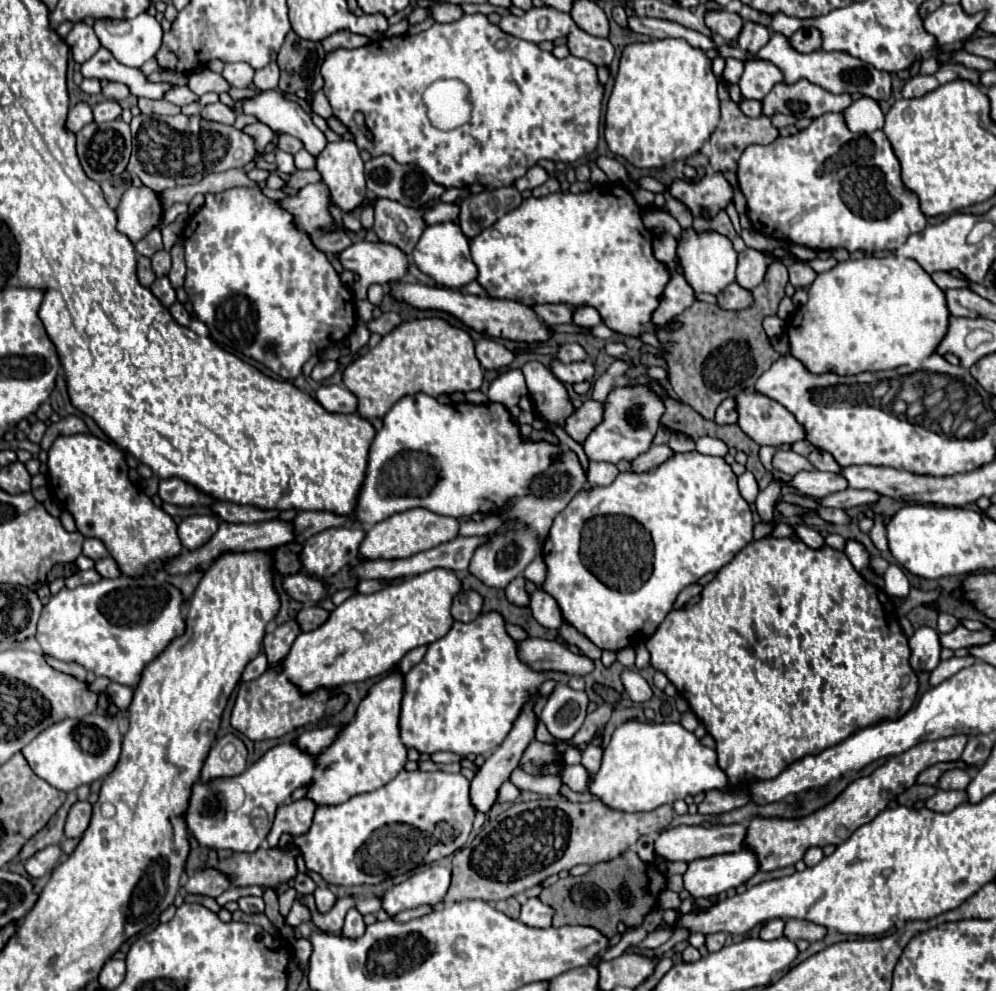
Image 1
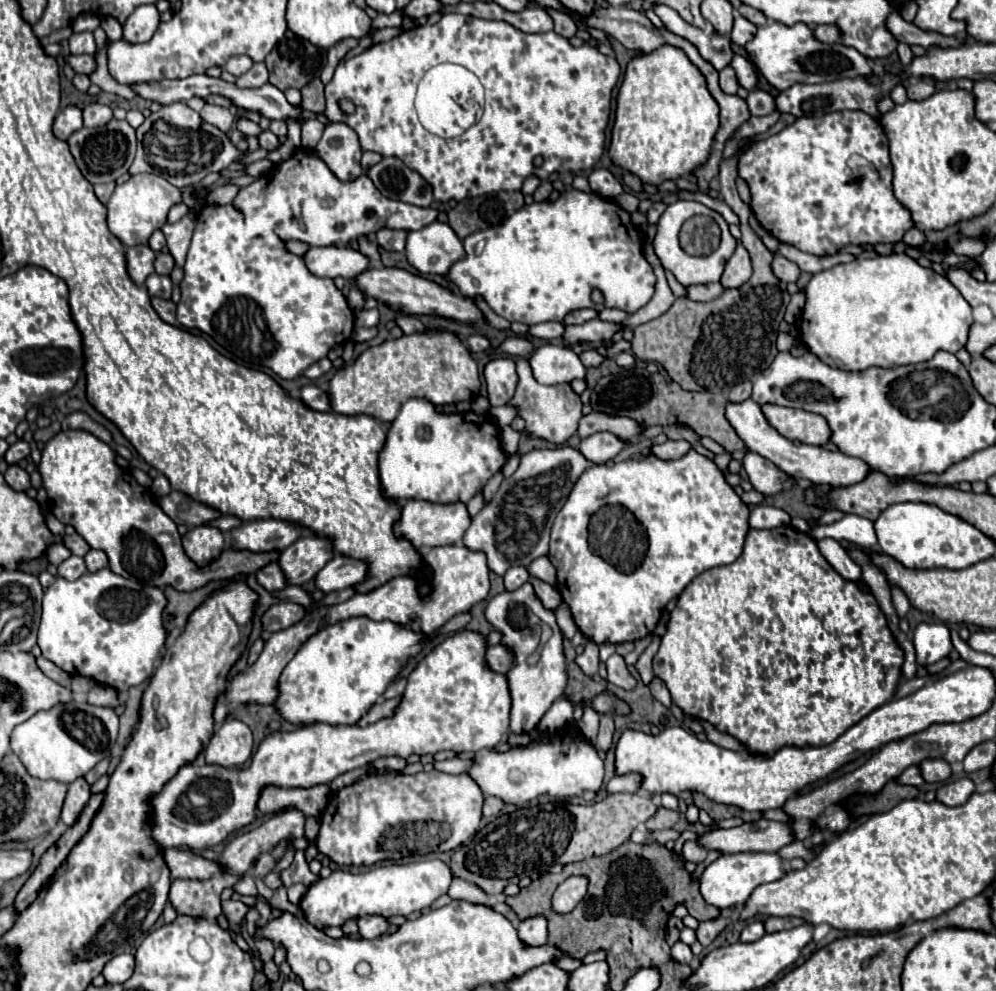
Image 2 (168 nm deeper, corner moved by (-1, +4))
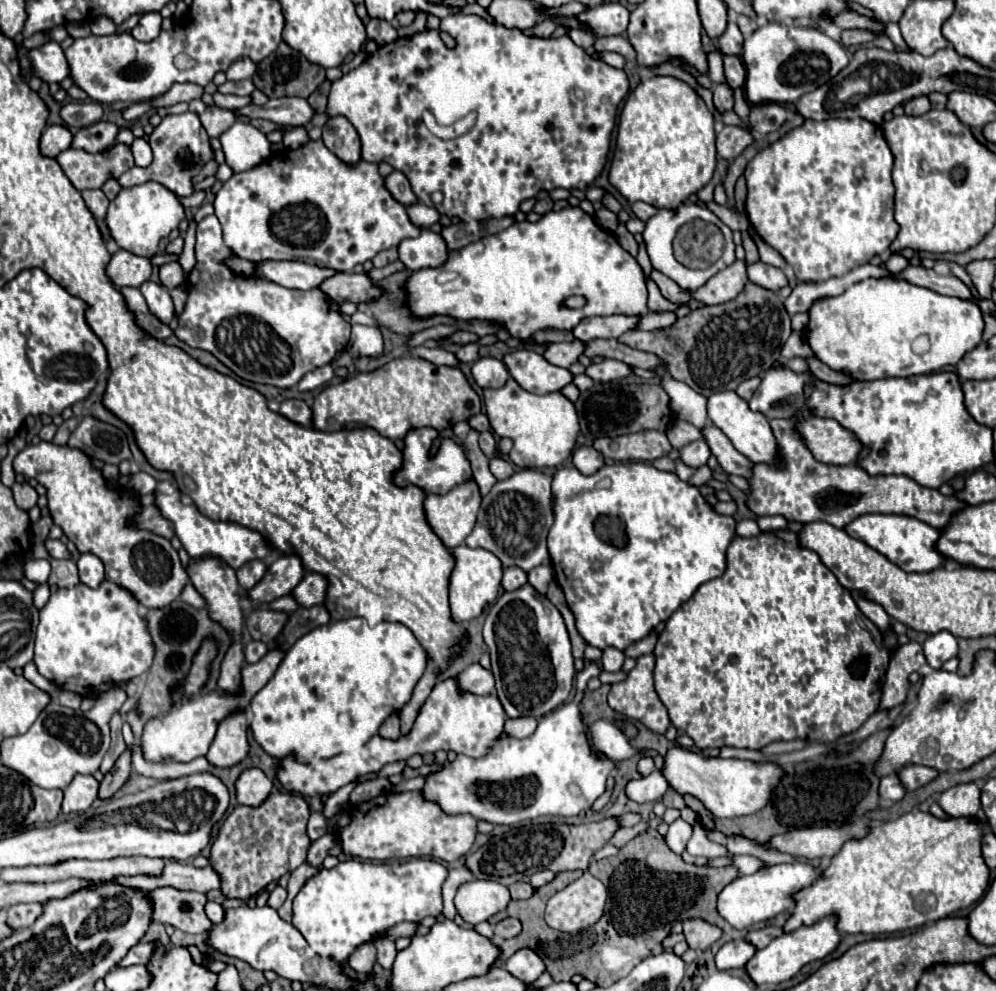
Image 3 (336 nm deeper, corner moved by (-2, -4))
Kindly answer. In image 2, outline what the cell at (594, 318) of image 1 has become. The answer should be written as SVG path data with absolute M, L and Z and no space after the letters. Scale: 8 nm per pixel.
M603 309L599 315L603 321L611 321L611 323L623 323L627 319L627 313L621 309Z

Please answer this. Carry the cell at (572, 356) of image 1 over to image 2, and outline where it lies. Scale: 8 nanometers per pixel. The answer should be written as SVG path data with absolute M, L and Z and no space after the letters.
M583 351L581 355L579 355L579 359L581 359L581 363L589 369L589 367L601 367L601 363L605 361L605 357L601 355L601 353L597 353L597 351Z

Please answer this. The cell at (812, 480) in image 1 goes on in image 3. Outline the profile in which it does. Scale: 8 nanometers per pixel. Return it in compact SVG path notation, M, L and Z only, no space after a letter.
M708 425L708 427L702 429L702 435L704 435L706 443L710 445L712 453L716 455L718 463L722 465L722 469L724 469L726 473L738 475L738 477L744 477L744 479L746 479L746 477L748 477L748 479L752 477L752 467L754 467L754 463L752 463L746 455L742 455L718 427Z

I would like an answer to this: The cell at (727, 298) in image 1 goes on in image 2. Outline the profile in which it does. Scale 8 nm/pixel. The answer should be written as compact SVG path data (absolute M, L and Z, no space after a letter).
M719 283L711 285L689 285L685 287L685 297L691 301L711 301L717 299L725 289Z

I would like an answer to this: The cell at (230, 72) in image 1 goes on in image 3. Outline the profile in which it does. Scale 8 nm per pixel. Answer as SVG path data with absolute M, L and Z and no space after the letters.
M244 57L230 65L230 69L226 71L226 77L228 81L242 81L242 79L250 79L254 73L256 73L256 63Z

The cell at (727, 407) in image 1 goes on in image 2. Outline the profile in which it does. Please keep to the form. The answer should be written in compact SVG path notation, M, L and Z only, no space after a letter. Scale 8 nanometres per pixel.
M743 381L739 385L735 385L735 389L731 389L729 393L729 399L733 403L739 403L739 401L745 401L751 397L751 381Z

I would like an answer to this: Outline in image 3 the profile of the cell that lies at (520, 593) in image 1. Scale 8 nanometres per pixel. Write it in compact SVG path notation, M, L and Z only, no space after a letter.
M512 567L512 569L506 569L506 571L504 571L504 577L502 577L502 587L504 587L504 591L516 591L516 589L520 589L524 583L526 583L526 573L524 573L522 569Z

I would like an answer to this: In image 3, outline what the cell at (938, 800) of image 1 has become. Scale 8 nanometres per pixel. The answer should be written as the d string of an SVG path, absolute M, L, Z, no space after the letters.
M976 783L956 785L940 795L938 805L950 817L972 817L980 809L980 787Z

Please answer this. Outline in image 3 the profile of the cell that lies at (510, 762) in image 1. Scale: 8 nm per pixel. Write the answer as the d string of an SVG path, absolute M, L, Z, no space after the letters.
M524 585L512 593L504 593L492 607L484 621L484 641L490 651L492 671L496 677L496 695L510 719L518 717L544 717L556 707L564 705L572 691L574 681L574 659L570 649L568 631L560 611L540 593L532 589L532 585Z

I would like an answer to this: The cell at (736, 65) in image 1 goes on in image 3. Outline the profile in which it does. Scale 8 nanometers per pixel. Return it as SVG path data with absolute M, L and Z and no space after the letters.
M722 83L722 85L714 87L714 105L720 111L730 111L732 109L732 105L734 105L734 93L732 93L732 89L730 89L728 83Z

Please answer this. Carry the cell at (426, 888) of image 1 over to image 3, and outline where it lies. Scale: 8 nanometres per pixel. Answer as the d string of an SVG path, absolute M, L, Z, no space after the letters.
M348 859L338 863L334 869L320 869L312 879L304 883L294 899L294 919L292 923L304 935L308 945L322 957L334 957L336 961L348 961L350 953L366 941L382 935L388 927L400 921L420 921L428 915L438 915L442 911L442 883L446 881L446 867L432 859L412 859L406 863L362 863Z

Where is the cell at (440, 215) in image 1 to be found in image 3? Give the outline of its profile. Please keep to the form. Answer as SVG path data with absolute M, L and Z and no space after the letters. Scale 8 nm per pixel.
M320 139L308 141L300 149L284 149L280 157L276 153L258 167L232 175L216 193L214 209L224 229L224 243L242 259L292 259L344 273L350 273L356 263L372 259L378 251L396 247L402 239L418 237L422 231L410 221L406 207L388 193L376 163L346 165Z

